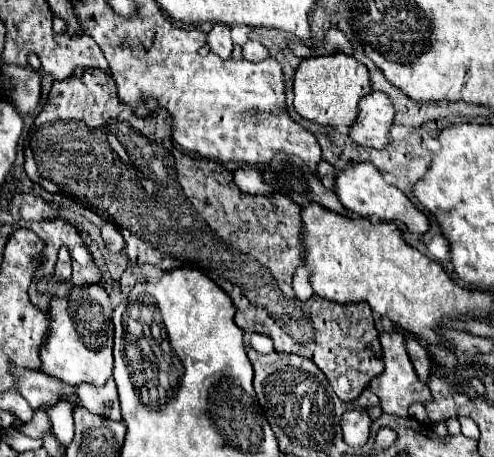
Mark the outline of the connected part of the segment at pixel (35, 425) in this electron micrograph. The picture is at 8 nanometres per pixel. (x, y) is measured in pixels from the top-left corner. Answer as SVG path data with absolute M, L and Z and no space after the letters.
M37 410L31 422L19 426L19 432L25 436L31 436L31 438L41 438L49 430L51 430L51 422L49 422L47 414L43 414L43 410Z

